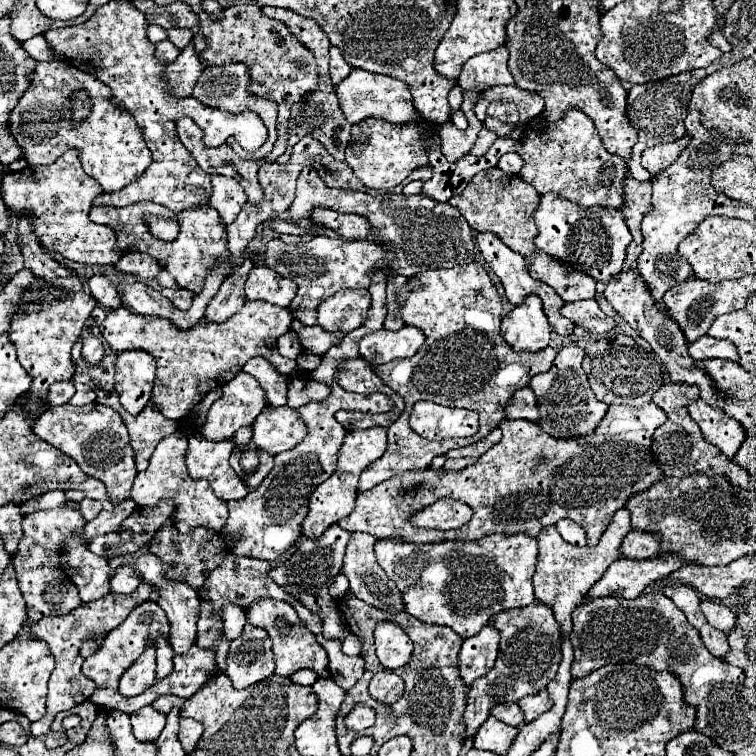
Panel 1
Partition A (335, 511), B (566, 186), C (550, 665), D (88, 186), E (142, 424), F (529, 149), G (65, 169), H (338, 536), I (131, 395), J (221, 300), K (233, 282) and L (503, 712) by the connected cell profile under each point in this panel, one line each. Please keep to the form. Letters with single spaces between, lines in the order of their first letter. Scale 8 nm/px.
A
B F
C
D G
E
H
I
J K
L

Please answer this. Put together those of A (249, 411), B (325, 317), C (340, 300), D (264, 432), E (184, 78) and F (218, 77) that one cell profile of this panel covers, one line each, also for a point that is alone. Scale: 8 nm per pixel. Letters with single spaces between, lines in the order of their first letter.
A
B C
D
E
F

